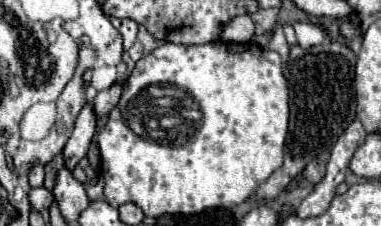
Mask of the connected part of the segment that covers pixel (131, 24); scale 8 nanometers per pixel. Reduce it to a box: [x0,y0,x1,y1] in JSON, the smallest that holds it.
[109,17,139,51]

